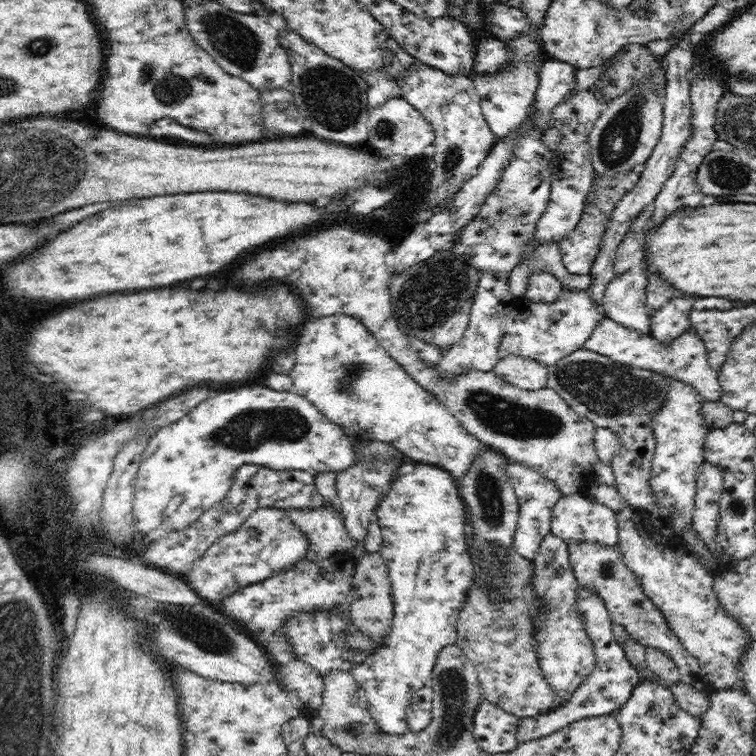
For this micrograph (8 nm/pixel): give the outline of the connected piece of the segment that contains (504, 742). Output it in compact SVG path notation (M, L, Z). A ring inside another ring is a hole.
M482 699L473 718L473 736L481 750L496 753L509 753L518 748L518 724L520 717Z

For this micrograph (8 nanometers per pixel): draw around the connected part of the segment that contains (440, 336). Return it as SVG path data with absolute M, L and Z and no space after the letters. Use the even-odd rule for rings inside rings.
M443 248L430 259L397 275L392 274L389 293L393 317L400 330L442 350L460 341L469 324L470 308L481 273L474 269L465 254L454 256L454 252L446 252Z

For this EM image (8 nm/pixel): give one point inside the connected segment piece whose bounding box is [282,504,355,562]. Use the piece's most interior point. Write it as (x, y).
(324, 526)

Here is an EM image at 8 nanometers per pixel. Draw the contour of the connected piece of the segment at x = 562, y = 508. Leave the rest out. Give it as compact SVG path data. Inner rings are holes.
M580 494L562 495L554 505L551 516L551 533L564 539L566 544L573 542L592 542L602 545L616 545L618 540L618 521L616 513L596 500Z

